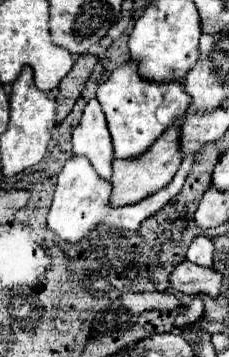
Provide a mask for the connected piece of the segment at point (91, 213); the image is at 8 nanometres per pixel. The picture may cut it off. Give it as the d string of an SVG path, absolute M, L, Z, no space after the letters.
M71 156L65 166L59 172L59 182L57 182L57 190L55 190L55 198L49 210L49 228L53 232L57 232L63 240L69 242L77 242L81 240L89 230L93 230L97 224L105 222L117 228L127 228L127 230L137 230L139 224L153 216L155 212L159 212L185 184L185 178L191 170L193 164L193 156L189 156L187 160L183 160L181 168L177 170L175 178L171 180L171 184L167 184L167 188L161 188L159 192L147 196L147 200L141 200L139 204L131 204L127 208L111 208L109 206L109 196L111 196L111 180L103 180L101 176L97 176L95 168L91 166L91 162L83 156Z

